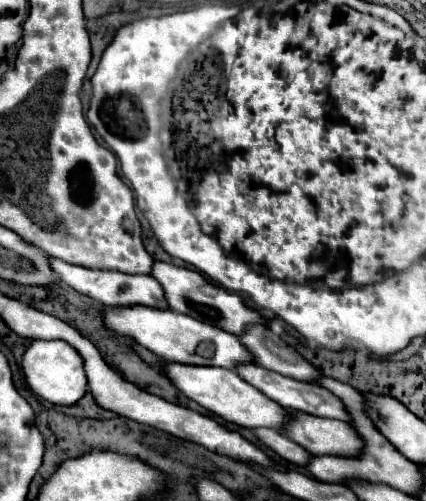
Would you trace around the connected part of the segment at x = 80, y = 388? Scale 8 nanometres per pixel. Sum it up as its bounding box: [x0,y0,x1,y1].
[22,341,86,405]

